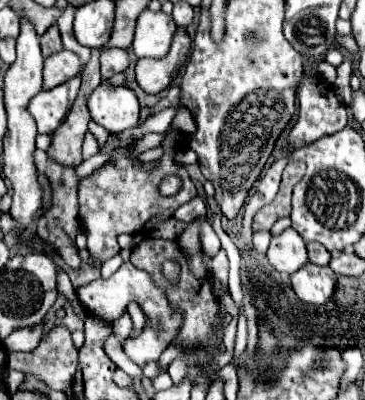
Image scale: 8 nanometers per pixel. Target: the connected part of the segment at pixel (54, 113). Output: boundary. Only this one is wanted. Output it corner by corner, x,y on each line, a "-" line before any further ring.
70,79
54,89
40,91
32,101
30,101
30,113
36,119
38,133
54,133
58,125
66,119
72,101
76,99
80,87
80,79

